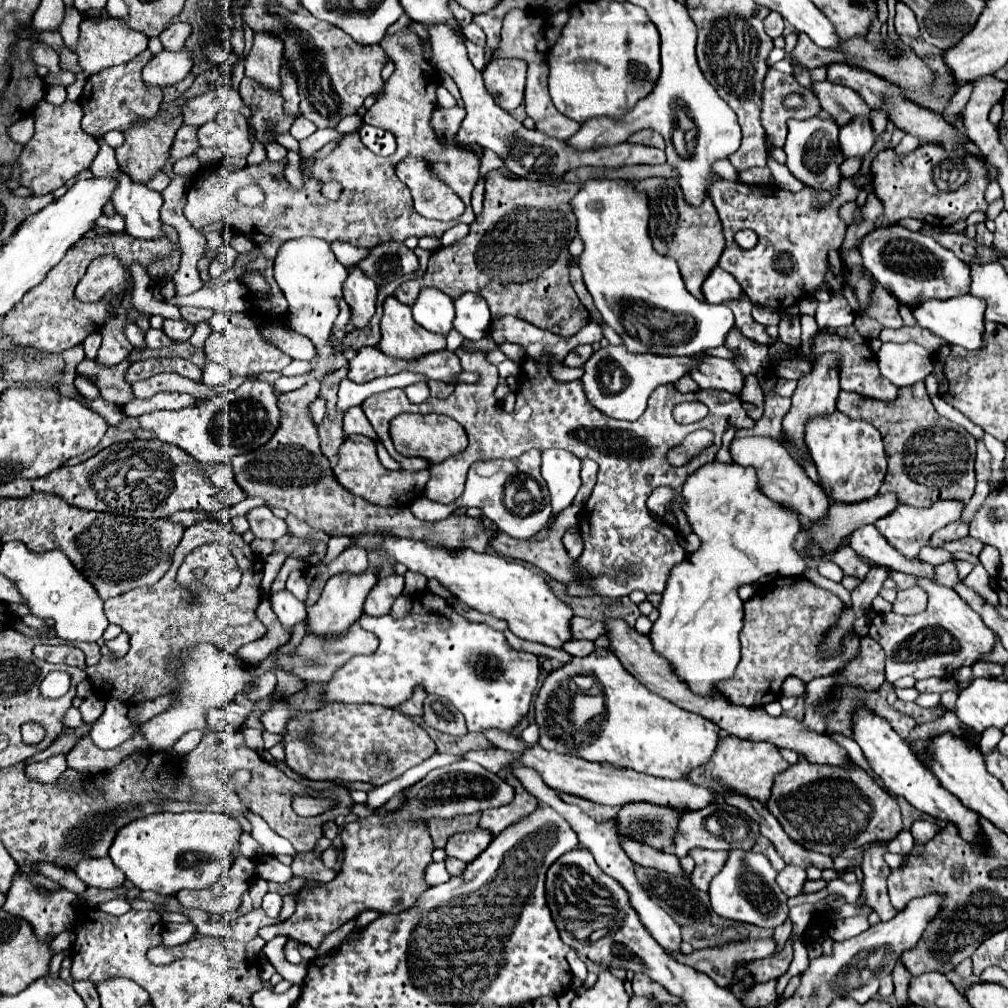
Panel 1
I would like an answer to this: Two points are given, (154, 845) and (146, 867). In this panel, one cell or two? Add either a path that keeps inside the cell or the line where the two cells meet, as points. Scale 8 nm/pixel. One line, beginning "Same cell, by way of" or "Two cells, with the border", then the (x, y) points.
Same cell, by way of (151, 856)

